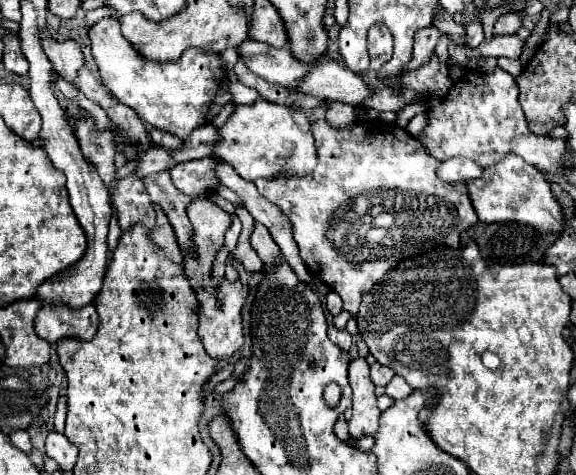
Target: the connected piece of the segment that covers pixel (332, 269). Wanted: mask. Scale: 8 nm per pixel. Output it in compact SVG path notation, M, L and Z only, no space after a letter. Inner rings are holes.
M321 117L311 121L311 131L319 160L311 174L305 177L275 177L273 181L261 179L255 181L255 185L257 191L271 203L279 205L293 223L293 235L309 271L327 283L327 287L331 287L343 299L343 309L355 317L361 303L361 293L373 289L373 285L381 281L381 277L399 261L415 253L429 251L439 243L459 247L459 235L479 219L471 207L465 183L443 183L437 177L437 167L441 161L431 157L413 135L395 123L363 119L337 129L331 127L325 117ZM385 213L391 215L391 227L385 227ZM375 227L381 229L379 243L367 239L367 233Z

